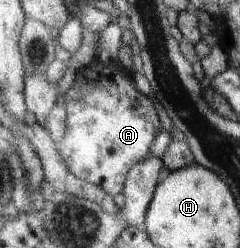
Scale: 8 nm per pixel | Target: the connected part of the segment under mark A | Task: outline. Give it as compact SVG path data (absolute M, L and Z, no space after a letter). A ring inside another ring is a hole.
M99 52L89 65L78 70L75 84L65 94L67 128L65 138L58 143L58 146L69 169L77 177L103 187L107 193L114 196L124 193L127 178L133 167L149 157L149 153L164 127L155 101L151 97L143 95L133 85L131 70L125 68L125 65L113 56L105 63L102 55L103 53Z

